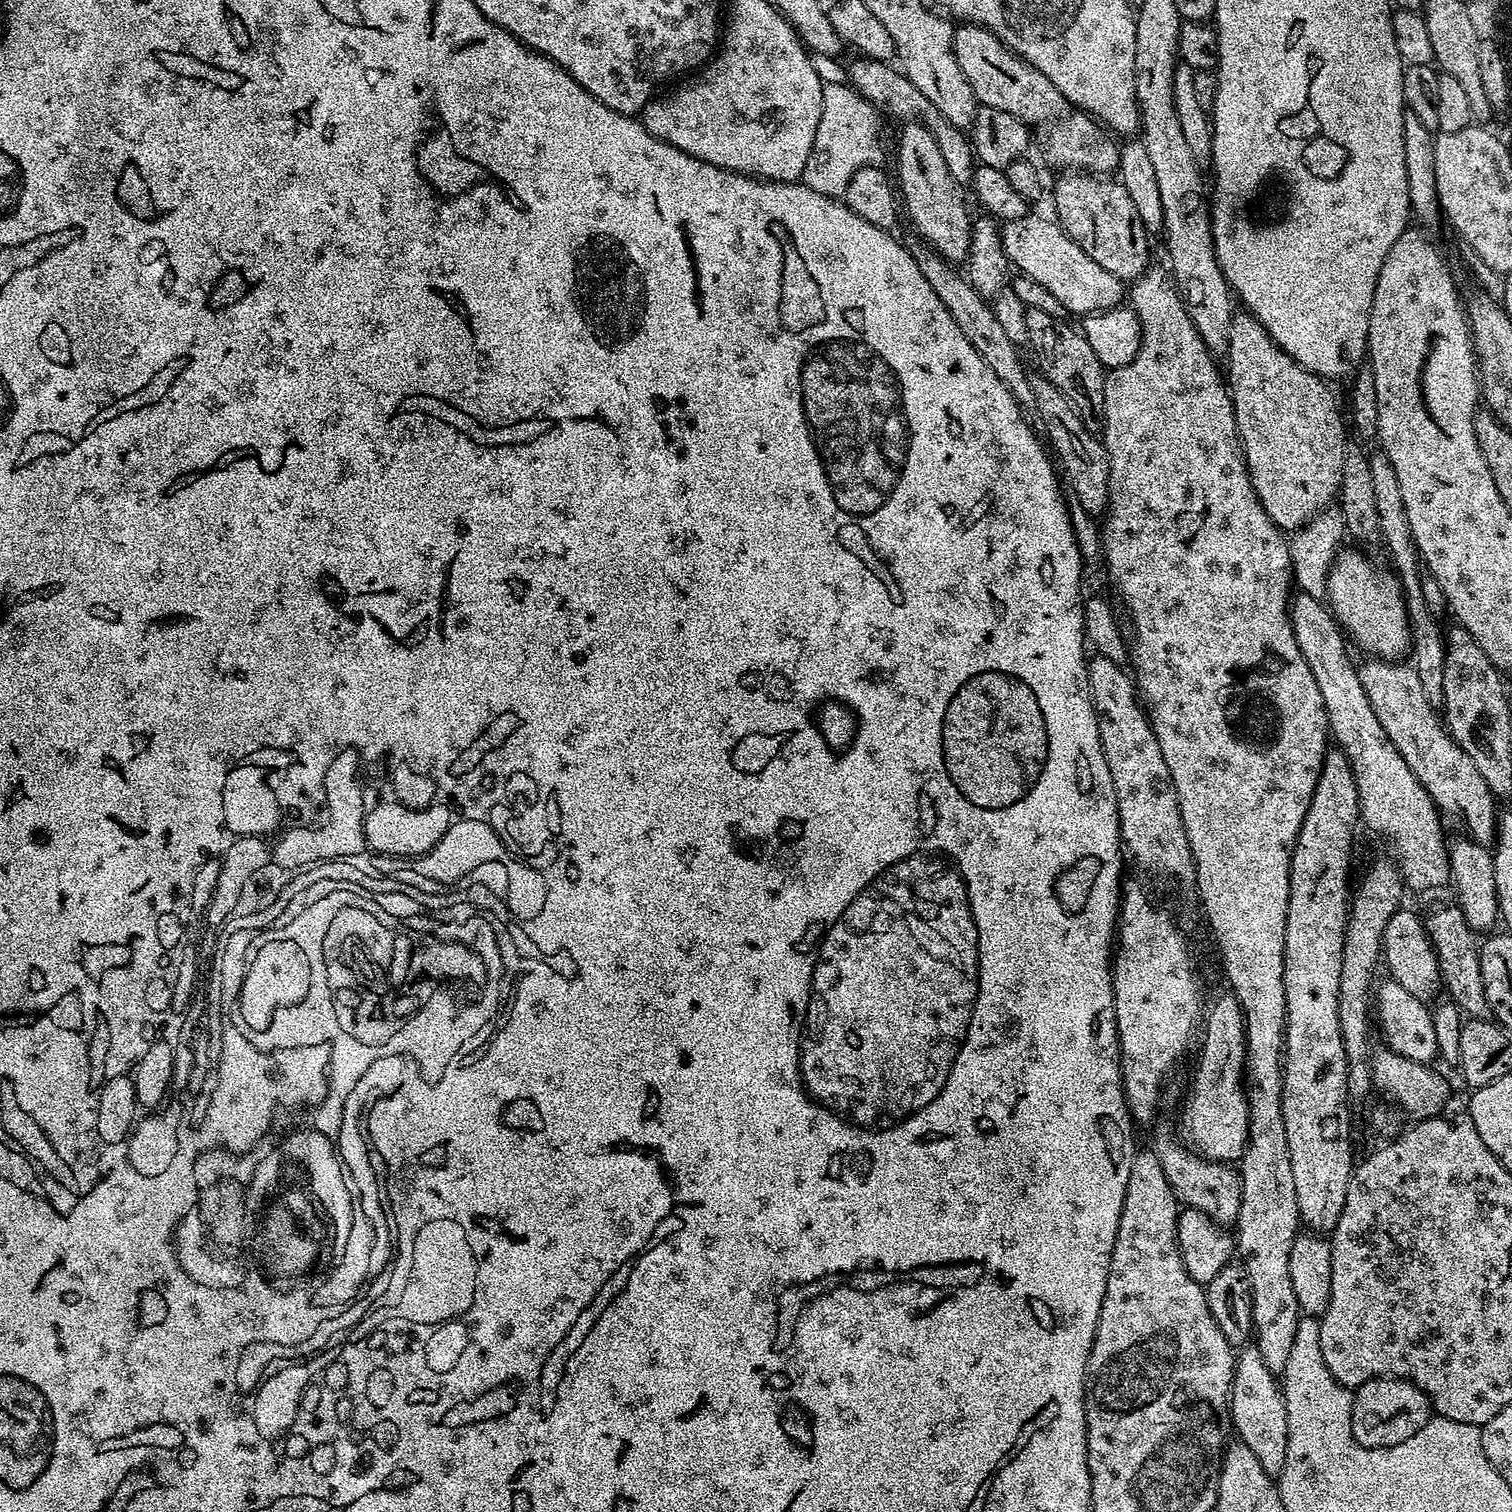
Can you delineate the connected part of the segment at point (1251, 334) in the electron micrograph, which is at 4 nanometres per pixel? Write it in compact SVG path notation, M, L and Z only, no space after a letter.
M1240 310L1235 313L1230 322L1230 334L1228 335L1228 351L1226 361L1228 360L1228 372L1226 368L1226 383L1232 394L1232 405L1234 406L1234 418L1238 426L1238 434L1242 442L1244 451L1244 461L1248 467L1248 477L1252 483L1254 494L1258 502L1266 510L1266 514L1281 530L1299 530L1308 521L1315 520L1329 507L1328 504L1337 499L1340 490L1340 479L1342 478L1342 466L1344 465L1344 442L1346 439L1346 416L1340 413L1340 408L1336 405L1336 396L1331 392L1329 385L1321 377L1314 375L1310 370L1303 368L1296 359L1290 354L1286 354L1270 338L1270 334L1264 329L1256 317L1247 310Z

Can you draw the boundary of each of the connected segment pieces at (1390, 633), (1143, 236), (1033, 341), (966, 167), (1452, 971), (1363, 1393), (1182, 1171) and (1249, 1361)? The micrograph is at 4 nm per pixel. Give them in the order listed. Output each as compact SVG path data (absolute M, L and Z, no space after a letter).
M1348 548L1337 551L1332 561L1328 576L1326 603L1337 624L1346 633L1347 639L1353 645L1357 644L1362 651L1368 652L1369 657L1382 660L1399 661L1400 656L1409 651L1412 646L1411 626L1408 622L1407 606L1404 600L1404 591L1397 577L1387 568L1375 568L1366 557L1354 549Z
M1066 172L1061 176L1054 188L1057 222L1102 268L1123 282L1136 280L1151 263L1150 234L1126 188L1118 180L1088 172Z
M1029 308L1026 314L1026 330L1028 344L1040 363L1039 371L1078 410L1082 422L1087 428L1099 433L1104 427L1104 382L1106 369L1098 362L1094 350L1090 350L1090 342L1086 342L1083 331L1071 328L1064 320L1052 316L1051 311L1043 312L1040 309Z
M875 58L863 59L847 65L847 83L855 88L857 94L865 96L871 104L875 104L881 113L889 112L894 119L900 120L899 122L925 124L930 134L934 134L934 142L938 142L938 151L942 154L942 158L946 158L946 170L950 170L950 178L954 178L954 182L961 186L971 185L974 153L971 139L965 131L955 128L945 116L938 114L938 110L934 110L934 106L925 98L922 90L918 90L918 86L910 83L903 72L897 70L891 63Z
M1459 906L1436 908L1424 920L1424 928L1432 948L1438 958L1440 979L1443 991L1448 991L1447 999L1460 1009L1465 1017L1477 1020L1489 1019L1490 1013L1486 1002L1486 986L1482 986L1482 966L1480 965L1480 944L1477 933L1467 924Z
M1377 1378L1362 1382L1352 1392L1352 1433L1364 1448L1389 1448L1406 1442L1433 1419L1434 1409L1428 1395L1416 1384L1399 1378Z
M1168 1136L1157 1138L1154 1151L1160 1157L1162 1170L1174 1190L1177 1201L1184 1208L1202 1210L1202 1214L1206 1214L1221 1226L1235 1225L1242 1202L1240 1173L1235 1167L1224 1162L1205 1160L1203 1156L1185 1147L1179 1139L1171 1140Z
M1255 1346L1245 1347L1236 1357L1230 1397L1230 1424L1234 1432L1240 1435L1237 1436L1239 1443L1245 1444L1256 1455L1258 1462L1262 1462L1262 1470L1279 1474L1284 1469L1288 1441L1284 1394L1277 1373L1271 1372L1266 1362L1262 1362Z

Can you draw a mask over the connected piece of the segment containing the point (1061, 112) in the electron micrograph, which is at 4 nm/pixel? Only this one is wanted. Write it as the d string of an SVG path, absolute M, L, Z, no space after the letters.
M964 22L953 31L952 45L977 101L1012 114L1026 124L1034 133L1035 143L1040 143L1046 163L1059 170L1091 170L1096 174L1112 174L1119 169L1120 144L1088 113L1072 107L1042 70L1006 48L993 32L981 24Z

